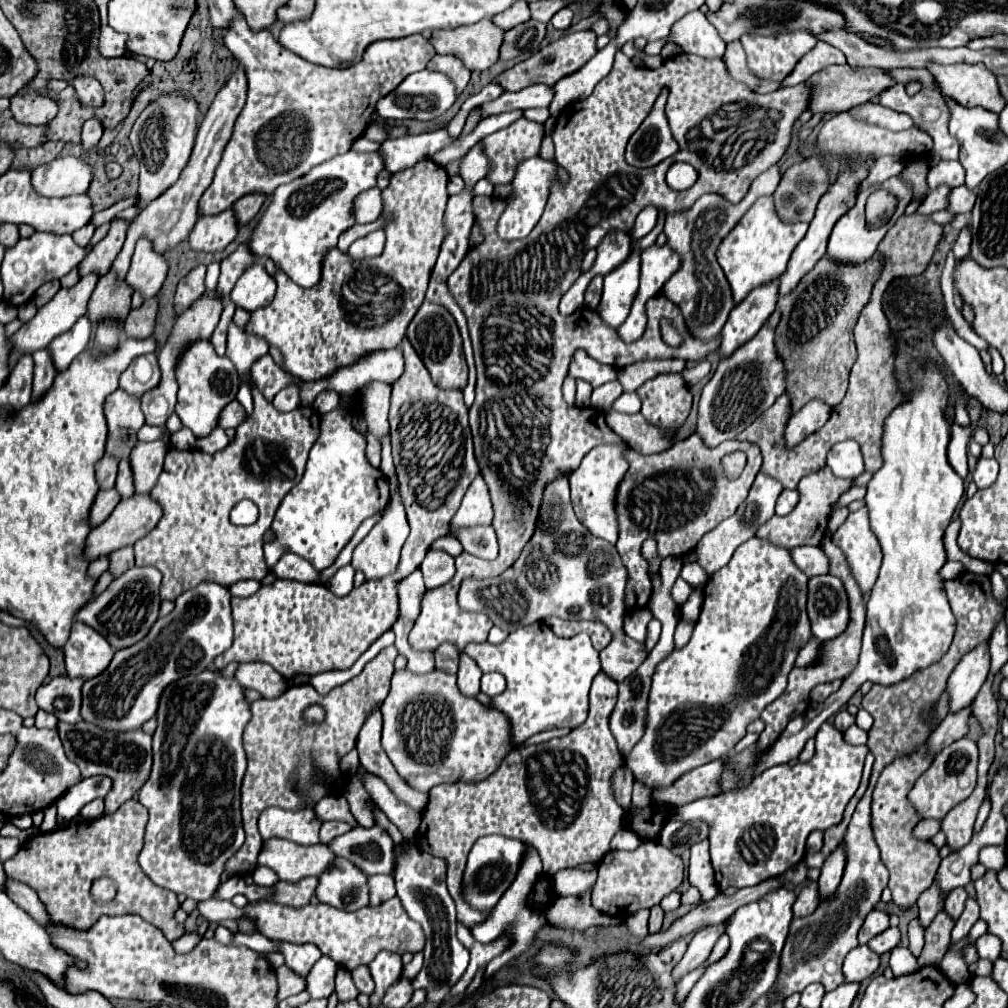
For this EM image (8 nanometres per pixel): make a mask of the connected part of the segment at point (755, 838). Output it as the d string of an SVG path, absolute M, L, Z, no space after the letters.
M825 722L817 736L815 736L817 748L815 756L805 764L795 764L789 768L771 768L763 772L759 778L755 778L747 788L725 792L711 798L699 798L689 802L689 806L675 808L672 820L689 822L693 819L705 820L711 826L711 864L715 874L721 874L721 882L717 882L719 892L727 888L745 888L755 886L767 878L783 874L783 870L789 870L795 866L795 862L801 862L805 856L805 840L813 830L827 830L841 822L843 810L853 798L863 772L863 762L869 752L867 746L853 746L841 738L841 732Z

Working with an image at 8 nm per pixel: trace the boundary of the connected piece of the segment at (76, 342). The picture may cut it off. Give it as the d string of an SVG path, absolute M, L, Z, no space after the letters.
M83 316L75 322L75 326L71 330L57 336L47 346L47 350L51 354L51 362L57 372L65 370L87 348L89 336L91 336L91 322L87 316Z

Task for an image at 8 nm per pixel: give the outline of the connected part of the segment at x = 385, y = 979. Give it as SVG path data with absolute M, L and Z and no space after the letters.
M381 952L379 956L375 956L375 960L369 964L369 972L371 972L371 978L375 982L375 992L371 996L371 1002L373 1006L379 1006L381 1004L381 998L385 994L385 990L395 982L399 980L401 976L401 956L399 954L393 954L393 952Z

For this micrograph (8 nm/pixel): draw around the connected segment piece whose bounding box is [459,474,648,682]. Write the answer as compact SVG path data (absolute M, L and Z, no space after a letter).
M559 474L555 480L547 482L547 486L543 490L535 534L523 548L519 560L513 564L513 568L503 572L497 578L487 578L487 580L465 578L459 588L459 606L469 612L485 612L493 620L493 624L503 628L505 632L513 632L521 626L533 624L547 616L557 616L563 620L571 620L571 618L573 620L601 620L613 632L613 642L601 650L601 666L603 666L601 670L607 672L607 676L613 678L615 682L623 682L631 672L637 670L648 656L645 644L640 644L633 638L625 636L623 629L625 586L627 586L627 570L625 570L615 546L593 536L577 520L571 500L569 500L569 474Z

